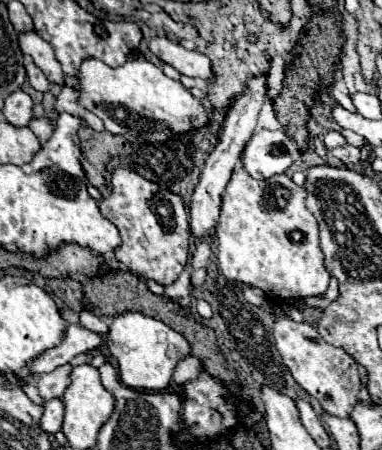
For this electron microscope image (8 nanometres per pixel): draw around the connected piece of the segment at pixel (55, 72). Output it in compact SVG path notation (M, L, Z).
M27 32L27 34L19 34L19 46L23 50L23 54L29 54L33 58L33 62L43 70L43 74L47 76L49 82L53 84L65 84L65 74L61 70L59 60L55 58L53 46L49 42L45 42L37 32Z

